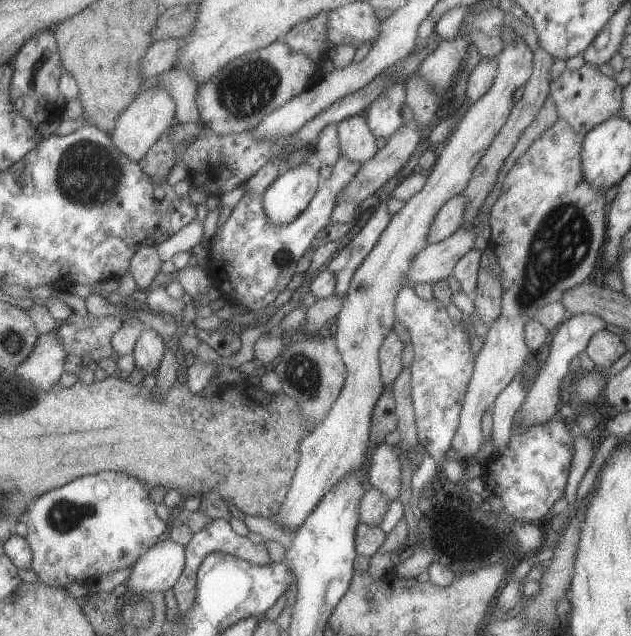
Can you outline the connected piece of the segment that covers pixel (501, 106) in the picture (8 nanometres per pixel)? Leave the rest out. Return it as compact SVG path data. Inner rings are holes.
M516 37L513 44L503 46L497 56L492 86L468 107L443 146L436 147L435 163L426 173L422 188L390 217L376 244L351 276L332 328L338 354L346 369L343 387L324 420L316 423L313 430L299 440L297 467L274 516L285 527L298 528L333 484L345 474L360 469L362 462L367 460L364 454L368 448L370 416L383 391L378 353L394 324L396 295L403 287L412 259L428 244L427 232L432 219L449 198L464 190L473 168L509 115L513 105L512 92L530 78L532 67L533 52L522 38Z

